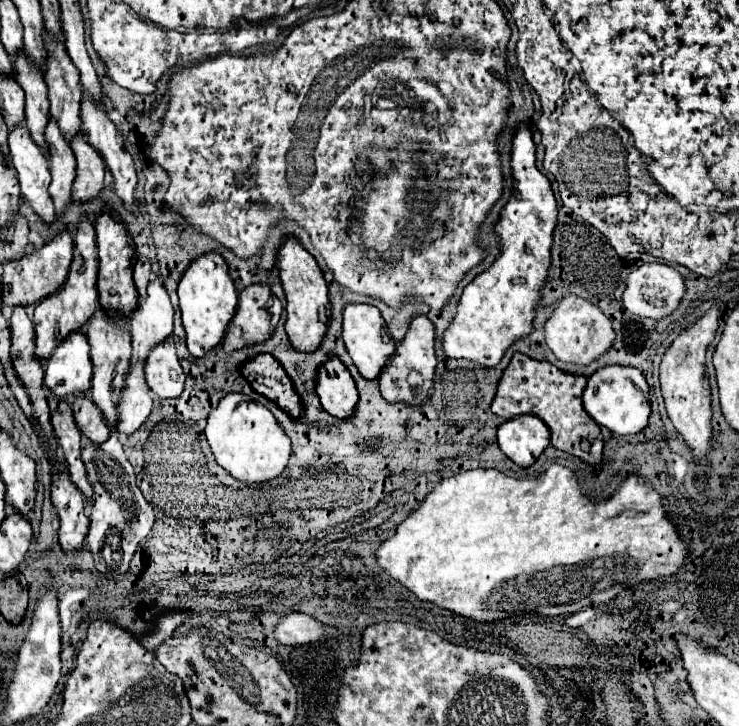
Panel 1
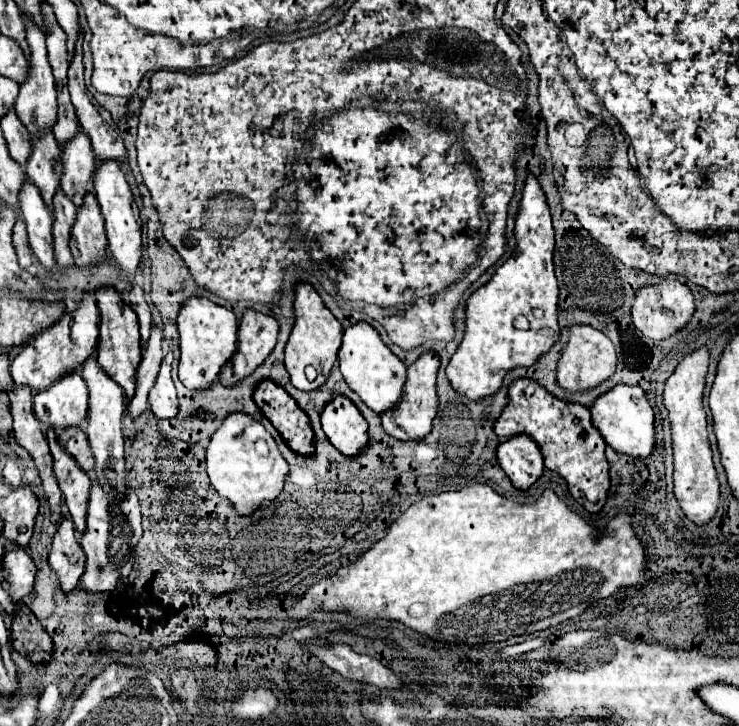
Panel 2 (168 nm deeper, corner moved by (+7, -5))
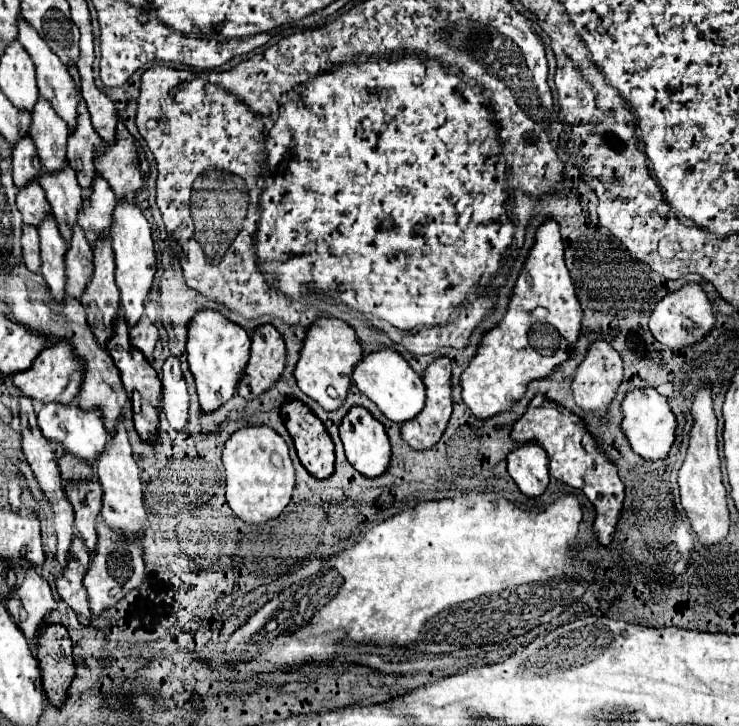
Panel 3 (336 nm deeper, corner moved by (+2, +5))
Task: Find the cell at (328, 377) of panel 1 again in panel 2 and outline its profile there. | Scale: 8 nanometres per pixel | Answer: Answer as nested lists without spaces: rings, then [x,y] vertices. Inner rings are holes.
[[[335,396],[321,414],[323,430],[329,442],[345,456],[357,456],[365,446],[369,446],[367,422],[357,410],[357,406],[345,398]]]

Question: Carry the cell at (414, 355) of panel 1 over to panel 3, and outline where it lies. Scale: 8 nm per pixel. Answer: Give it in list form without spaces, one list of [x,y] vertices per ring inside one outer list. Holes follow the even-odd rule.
[[[440,356],[436,358],[434,362],[430,362],[430,366],[424,370],[424,376],[422,376],[422,382],[426,386],[426,406],[422,408],[422,412],[418,416],[414,416],[412,420],[406,420],[402,426],[400,426],[400,432],[402,432],[402,438],[414,448],[414,450],[426,450],[426,448],[432,448],[446,424],[448,424],[448,418],[452,414],[452,394],[450,394],[450,372],[452,372],[452,366],[450,366],[450,358],[446,356]]]

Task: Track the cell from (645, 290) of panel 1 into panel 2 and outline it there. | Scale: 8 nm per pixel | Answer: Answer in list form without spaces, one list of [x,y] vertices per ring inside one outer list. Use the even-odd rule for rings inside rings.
[[[667,278],[661,284],[653,284],[653,286],[645,286],[637,292],[633,310],[631,310],[631,318],[635,322],[635,328],[641,330],[645,336],[653,338],[655,342],[661,342],[669,336],[673,336],[675,332],[679,332],[681,328],[685,328],[695,312],[695,298],[691,294],[691,290],[681,284],[675,278]]]

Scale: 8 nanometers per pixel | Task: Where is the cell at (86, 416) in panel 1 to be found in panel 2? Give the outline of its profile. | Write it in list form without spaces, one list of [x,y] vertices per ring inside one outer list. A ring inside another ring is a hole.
[[[67,428],[65,432],[61,432],[57,436],[57,440],[63,444],[63,448],[69,452],[71,458],[75,458],[75,462],[79,464],[79,468],[83,472],[91,472],[95,462],[93,462],[93,454],[89,450],[89,442],[87,436],[81,432],[81,428]]]

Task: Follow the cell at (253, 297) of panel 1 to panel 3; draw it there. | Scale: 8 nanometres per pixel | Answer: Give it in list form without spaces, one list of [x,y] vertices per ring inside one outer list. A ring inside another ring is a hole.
[[[272,324],[256,326],[252,332],[250,360],[238,382],[238,394],[244,398],[260,396],[278,380],[286,364],[286,350],[280,332]]]

